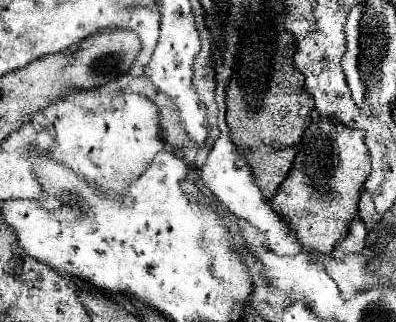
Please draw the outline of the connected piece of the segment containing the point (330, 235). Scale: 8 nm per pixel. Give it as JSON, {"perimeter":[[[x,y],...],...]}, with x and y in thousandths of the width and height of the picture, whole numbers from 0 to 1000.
{"perimeter":[[[793,370],[788,388],[768,407],[758,463],[763,469],[747,481],[722,562],[707,575],[702,599],[687,612],[687,649],[727,693],[727,705],[747,730],[763,773],[793,780],[808,792],[833,792],[838,773],[854,761],[854,748],[874,736],[879,699],[904,655],[909,587],[934,537],[929,463],[904,401],[879,401],[874,388],[843,370]]]}

